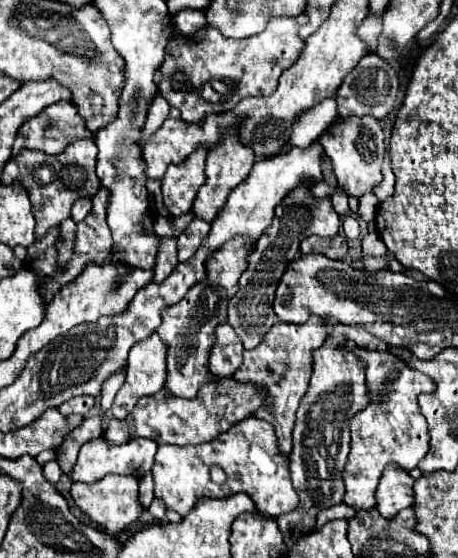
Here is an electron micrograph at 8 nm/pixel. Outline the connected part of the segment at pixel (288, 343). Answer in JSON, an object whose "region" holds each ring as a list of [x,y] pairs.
{"region":[[[311,315],[303,325],[287,325],[275,323],[265,339],[251,351],[243,353],[243,365],[233,373],[233,379],[239,383],[253,383],[255,387],[265,389],[267,405],[255,411],[255,417],[267,419],[275,425],[279,447],[283,451],[291,451],[291,433],[296,422],[297,407],[301,397],[307,391],[309,377],[311,377],[311,355],[323,341],[327,339],[325,321],[317,315]]]}

